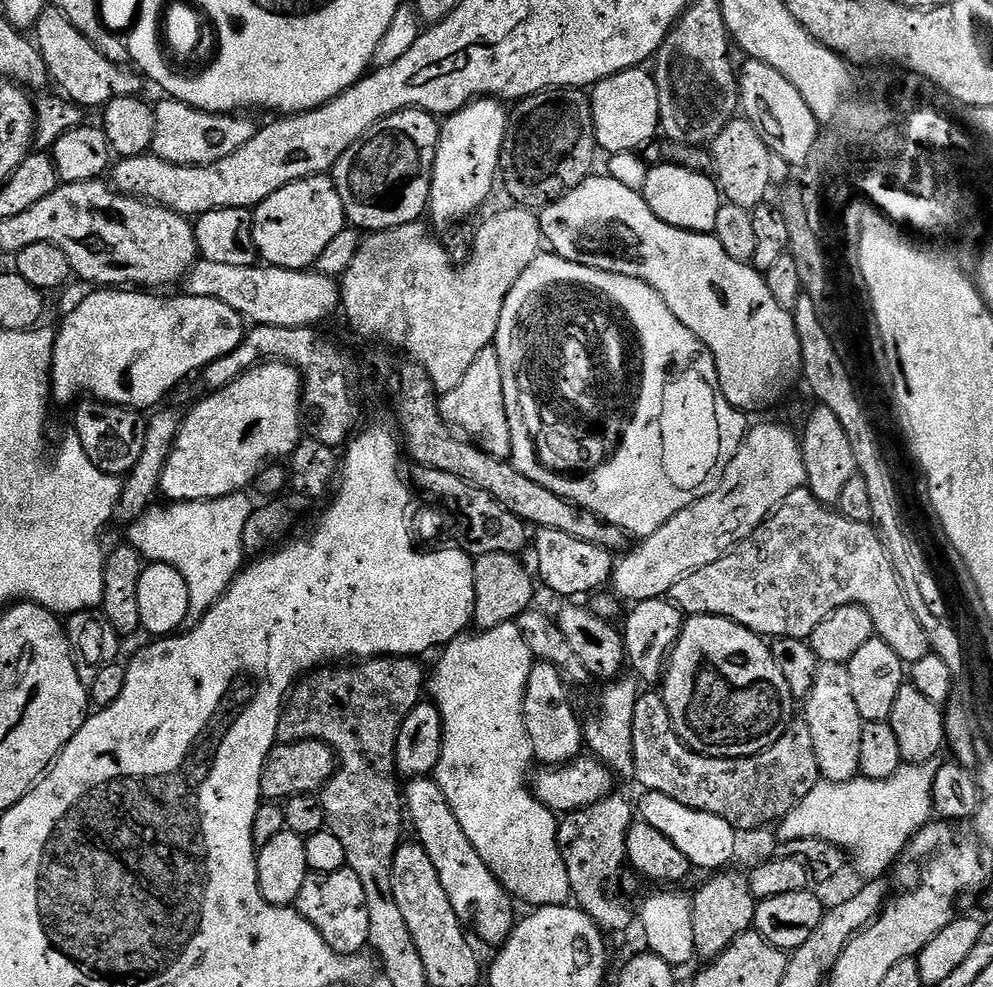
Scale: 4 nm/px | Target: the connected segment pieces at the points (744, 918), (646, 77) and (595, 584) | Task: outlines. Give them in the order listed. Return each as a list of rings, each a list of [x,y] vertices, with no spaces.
[[[724,870],[712,874],[697,892],[691,893],[692,913],[694,914],[694,950],[704,962],[718,959],[724,951],[738,939],[743,932],[749,931],[756,923],[756,896],[750,890],[747,875]]]
[[[647,67],[627,68],[625,72],[598,81],[591,89],[590,99],[597,149],[604,151],[605,148],[608,154],[636,152],[658,136],[658,86],[655,75]]]
[[[549,528],[539,529],[539,531],[535,533],[534,548],[535,548],[535,544],[536,544],[536,568],[537,568],[537,569],[535,568],[535,571],[538,573],[539,583],[541,585],[543,585],[542,583],[544,583],[545,586],[548,587],[550,591],[557,592],[557,594],[560,596],[568,596],[564,598],[580,598],[576,596],[584,596],[587,594],[587,592],[592,592],[592,591],[593,591],[592,593],[595,593],[597,590],[600,590],[600,589],[595,590],[595,588],[600,588],[603,586],[603,584],[605,587],[605,585],[607,585],[609,581],[611,581],[612,579],[612,569],[614,567],[614,556],[613,556],[613,553],[607,552],[607,550],[605,550],[604,548],[599,548],[598,546],[590,546],[590,542],[582,542],[582,538],[573,538],[573,536],[570,534],[561,534],[560,531],[550,530]]]

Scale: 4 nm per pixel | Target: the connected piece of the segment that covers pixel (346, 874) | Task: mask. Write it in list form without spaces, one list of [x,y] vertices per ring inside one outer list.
[[[347,867],[334,870],[334,874],[310,874],[302,882],[294,907],[339,956],[354,956],[369,947],[370,913],[366,910],[366,893],[362,891],[362,882],[358,882],[358,874]]]

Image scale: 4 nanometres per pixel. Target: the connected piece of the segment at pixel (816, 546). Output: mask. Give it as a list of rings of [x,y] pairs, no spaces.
[[[806,486],[794,490],[794,494],[783,500],[767,520],[762,521],[732,551],[718,558],[718,562],[710,562],[710,566],[702,566],[702,570],[686,574],[682,582],[674,582],[667,599],[685,617],[721,616],[746,626],[758,636],[778,640],[808,640],[814,634],[818,622],[834,614],[834,610],[861,604],[870,618],[874,618],[876,636],[887,642],[890,650],[894,650],[894,654],[898,654],[905,665],[910,666],[918,662],[918,658],[926,658],[926,654],[932,651],[926,630],[922,630],[922,622],[918,622],[918,618],[914,618],[914,610],[910,610],[910,602],[896,577],[892,559],[882,546],[875,527],[872,524],[850,522],[839,510],[818,502],[818,498],[814,498],[814,494]]]

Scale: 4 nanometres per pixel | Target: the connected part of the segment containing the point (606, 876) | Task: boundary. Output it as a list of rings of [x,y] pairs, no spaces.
[[[613,794],[594,806],[567,813],[556,829],[562,862],[570,878],[575,903],[605,934],[624,932],[634,924],[633,909],[631,912],[627,902],[619,900],[612,893],[612,880],[618,879],[620,871],[626,868],[626,842],[633,823],[633,801],[631,804],[626,797]]]

